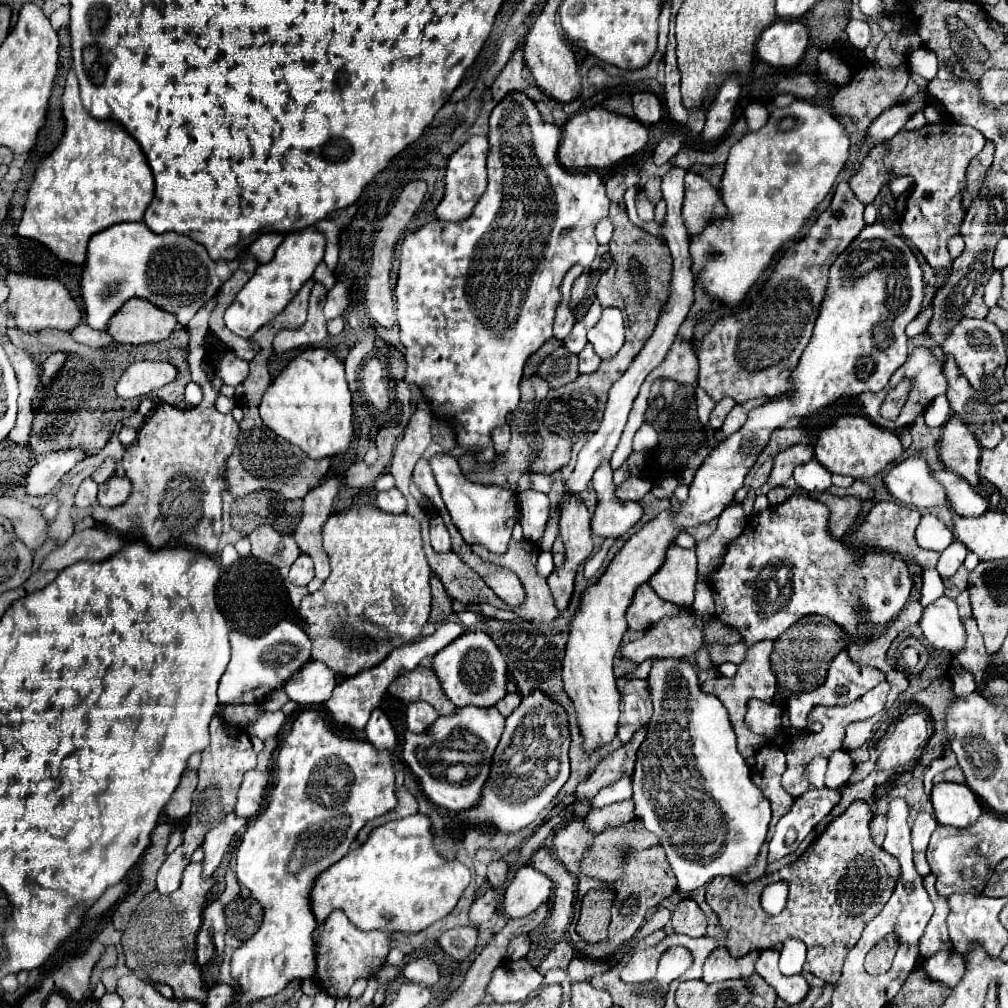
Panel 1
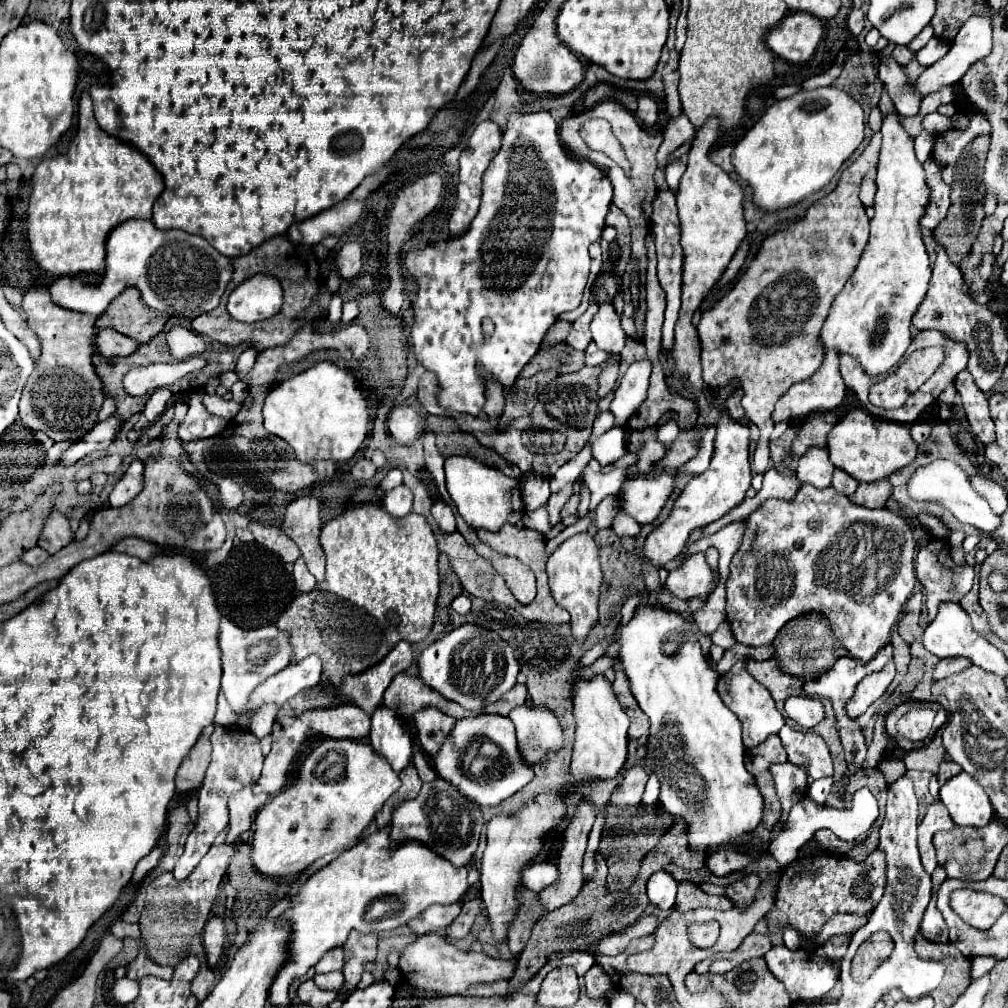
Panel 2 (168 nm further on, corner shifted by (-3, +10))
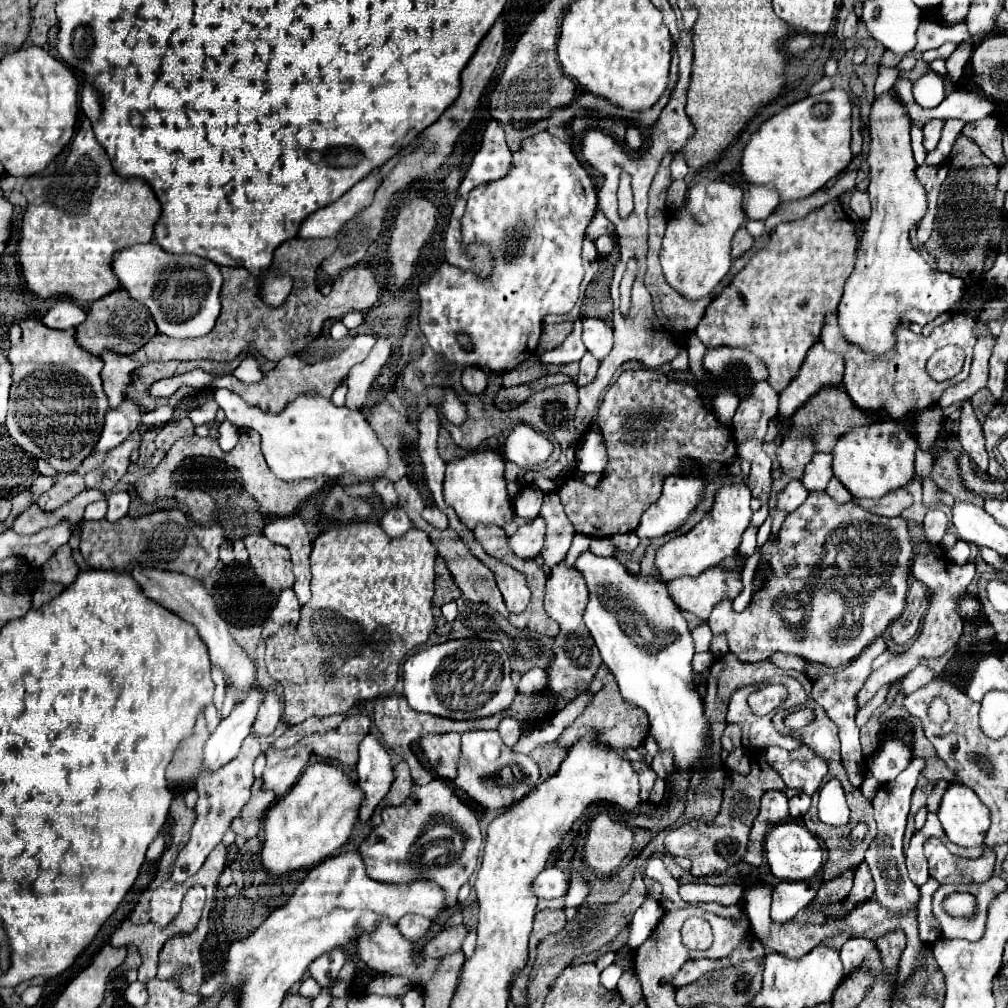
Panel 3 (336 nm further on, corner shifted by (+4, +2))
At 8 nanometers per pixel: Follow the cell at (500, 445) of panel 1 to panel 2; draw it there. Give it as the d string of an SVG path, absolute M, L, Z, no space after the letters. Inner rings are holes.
M491 381L487 383L487 403L485 403L485 413L489 419L499 419L501 413L505 409L505 397L503 397L503 389L499 387L499 383Z

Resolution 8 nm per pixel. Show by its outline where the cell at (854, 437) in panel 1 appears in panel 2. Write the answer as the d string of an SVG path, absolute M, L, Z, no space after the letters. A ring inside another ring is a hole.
M855 409L847 413L845 419L835 423L827 437L827 451L835 467L847 471L859 483L871 483L889 477L893 471L909 465L915 459L917 443L911 439L907 425L885 421L867 415L863 409Z

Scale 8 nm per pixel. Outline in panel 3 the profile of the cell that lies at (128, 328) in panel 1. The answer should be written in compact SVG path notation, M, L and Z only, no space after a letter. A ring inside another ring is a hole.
M118 289L98 301L94 301L88 311L86 311L86 319L84 323L80 323L80 327L76 327L76 341L78 345L92 353L92 355L104 355L108 353L116 353L116 355L128 355L138 351L140 347L144 347L144 343L148 343L154 335L158 333L156 323L148 311L148 307L144 307L142 303L134 301L128 291Z

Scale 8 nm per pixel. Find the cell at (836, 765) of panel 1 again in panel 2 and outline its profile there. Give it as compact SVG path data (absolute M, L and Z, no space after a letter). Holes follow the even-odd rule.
M823 777L819 781L813 781L811 787L809 787L809 797L813 801L819 801L819 803L825 803L825 799L829 797L829 793L833 791L833 785L835 785L835 777Z

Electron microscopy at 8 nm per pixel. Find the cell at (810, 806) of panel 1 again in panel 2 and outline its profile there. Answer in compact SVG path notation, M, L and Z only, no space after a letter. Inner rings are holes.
M864 787L853 795L851 799L851 809L835 809L835 807L829 807L825 803L815 803L811 801L811 797L803 797L789 813L787 821L785 821L785 831L779 833L771 845L769 845L769 853L779 861L779 867L785 869L787 865L793 863L793 859L797 857L797 849L807 843L817 829L831 829L833 833L837 833L841 839L845 841L851 841L851 839L857 839L861 837L865 831L869 831L869 827L873 825L873 821L877 819L879 815L879 807L877 807L877 801L873 797L873 793L869 791L867 787Z

